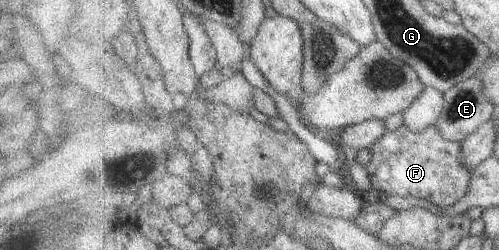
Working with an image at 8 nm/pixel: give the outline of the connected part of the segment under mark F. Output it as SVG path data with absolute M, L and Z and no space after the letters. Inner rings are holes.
M405 125L387 133L376 141L371 148L372 161L367 167L367 175L371 179L374 191L383 191L388 196L419 197L426 199L441 208L448 208L461 201L470 192L470 183L474 179L473 170L462 164L463 144L447 139L437 127L431 126L416 132Z

